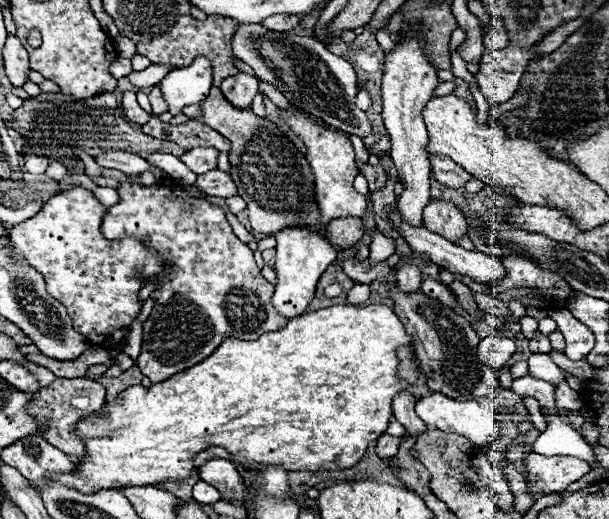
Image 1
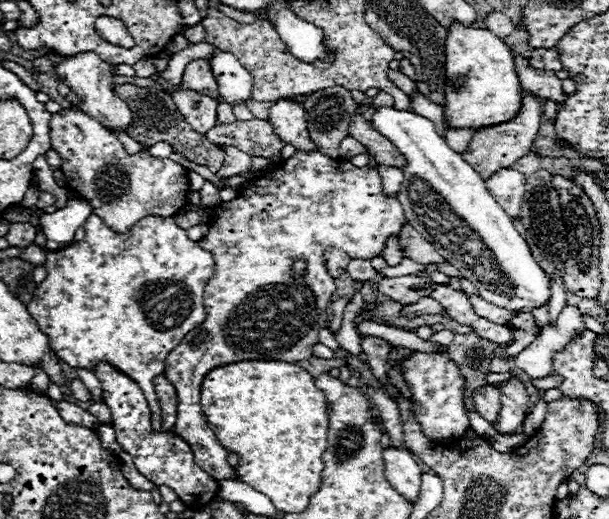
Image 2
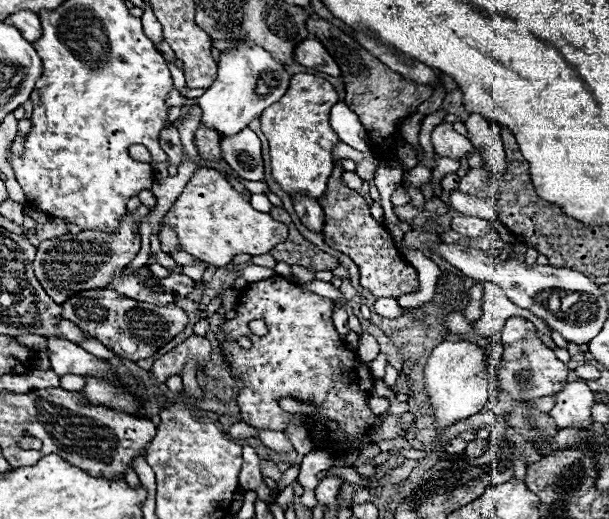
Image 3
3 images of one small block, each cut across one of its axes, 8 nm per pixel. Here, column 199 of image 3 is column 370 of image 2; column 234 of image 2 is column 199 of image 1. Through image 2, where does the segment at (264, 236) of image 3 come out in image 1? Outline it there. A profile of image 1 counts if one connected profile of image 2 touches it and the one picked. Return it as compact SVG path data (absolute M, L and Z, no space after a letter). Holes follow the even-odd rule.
M130 176L130 180L120 182L116 190L120 200L118 204L110 206L108 212L104 214L100 226L104 236L108 240L122 240L124 236L136 236L136 240L146 244L146 248L154 248L156 252L160 252L162 258L162 272L144 280L144 284L156 282L156 290L150 294L150 298L154 300L154 310L144 322L142 352L136 360L138 368L142 370L144 376L152 380L152 384L158 384L168 376L174 376L176 372L182 372L202 362L226 338L254 340L262 336L262 332L282 328L288 322L272 306L274 286L260 274L252 250L248 250L248 246L240 242L238 236L232 232L232 226L228 224L226 214L218 204L196 198L194 194L184 190L184 186L178 184L176 180L168 180L168 184L156 182L152 186L144 186L138 180L138 176ZM222 458L208 460L206 464L200 466L198 476L200 480L208 482L220 492L222 502L236 502L246 498L246 484L230 460Z

